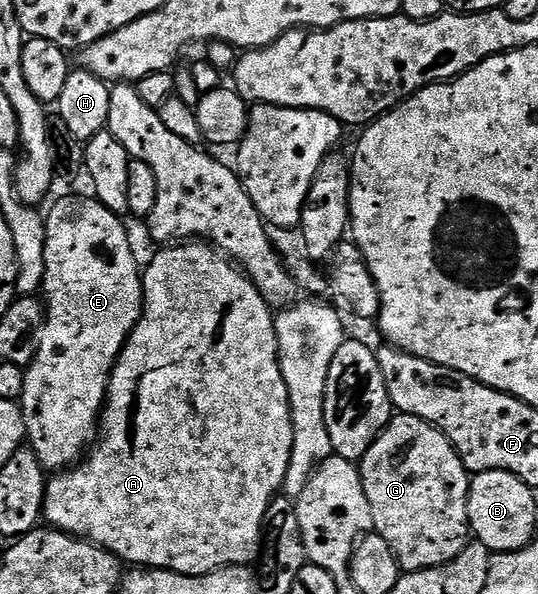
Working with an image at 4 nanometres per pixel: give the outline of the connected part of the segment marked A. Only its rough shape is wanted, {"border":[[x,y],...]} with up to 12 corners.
{"border":[[158,249],[44,519],[138,569],[259,558],[294,430],[276,315]]}

